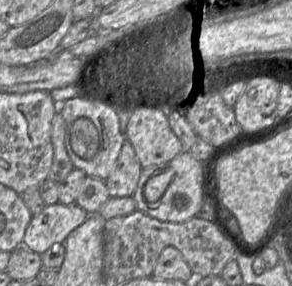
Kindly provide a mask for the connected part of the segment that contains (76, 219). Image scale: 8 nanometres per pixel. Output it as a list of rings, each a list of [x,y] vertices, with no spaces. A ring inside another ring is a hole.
[[[77,204],[46,205],[40,214],[32,216],[22,246],[42,254],[53,244],[64,243],[70,232],[83,224],[88,217],[86,210]]]

